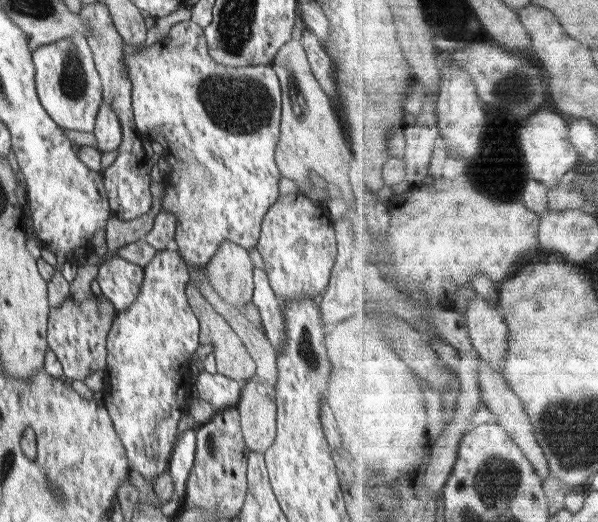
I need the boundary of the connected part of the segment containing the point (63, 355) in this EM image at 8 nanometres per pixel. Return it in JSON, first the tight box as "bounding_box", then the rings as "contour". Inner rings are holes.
{"bounding_box":[44,293,117,380],"contour":[[[104,293],[84,298],[76,305],[72,298],[59,307],[50,307],[48,316],[48,350],[44,358],[44,369],[56,378],[71,377],[85,380],[88,375],[107,367],[107,335],[116,317],[117,310]]]}

